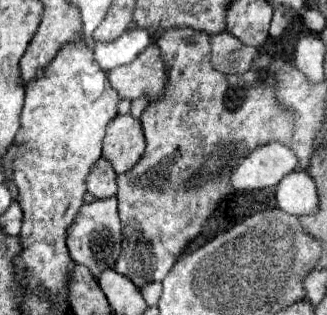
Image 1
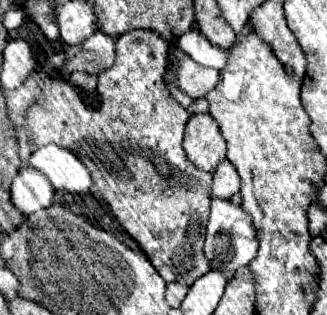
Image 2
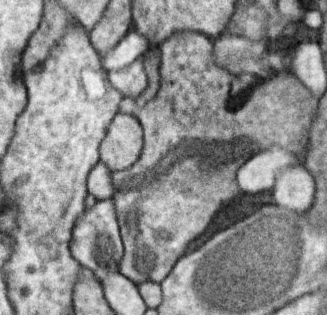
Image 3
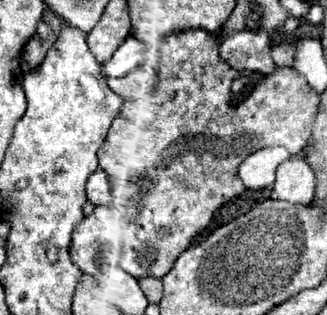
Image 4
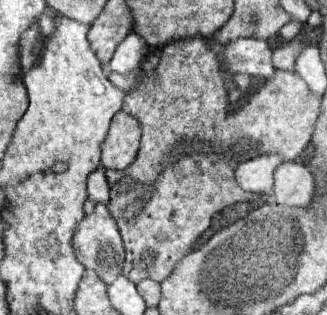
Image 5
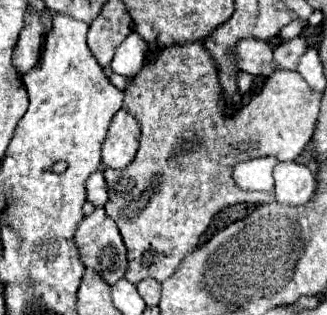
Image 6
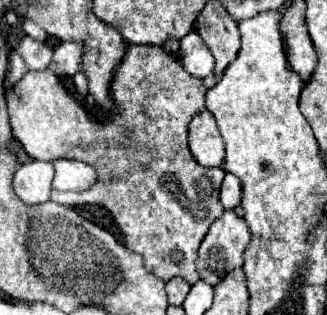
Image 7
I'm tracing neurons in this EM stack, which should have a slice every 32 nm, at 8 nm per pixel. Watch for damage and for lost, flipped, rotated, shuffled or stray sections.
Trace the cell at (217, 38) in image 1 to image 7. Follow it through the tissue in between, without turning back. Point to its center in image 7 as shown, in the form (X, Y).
(66, 60)

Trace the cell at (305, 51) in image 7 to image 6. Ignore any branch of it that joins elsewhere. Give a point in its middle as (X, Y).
(27, 54)

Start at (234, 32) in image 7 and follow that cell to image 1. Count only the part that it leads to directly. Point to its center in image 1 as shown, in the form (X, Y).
(119, 19)

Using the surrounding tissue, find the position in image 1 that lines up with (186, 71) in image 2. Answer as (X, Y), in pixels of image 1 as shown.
(140, 71)

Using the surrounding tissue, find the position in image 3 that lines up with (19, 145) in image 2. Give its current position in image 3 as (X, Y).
(307, 145)

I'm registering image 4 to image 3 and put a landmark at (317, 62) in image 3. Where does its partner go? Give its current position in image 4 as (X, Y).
(319, 57)

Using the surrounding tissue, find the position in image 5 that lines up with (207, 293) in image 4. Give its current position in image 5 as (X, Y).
(205, 298)

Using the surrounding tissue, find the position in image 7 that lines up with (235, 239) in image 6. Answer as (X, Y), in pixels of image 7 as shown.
(91, 239)

